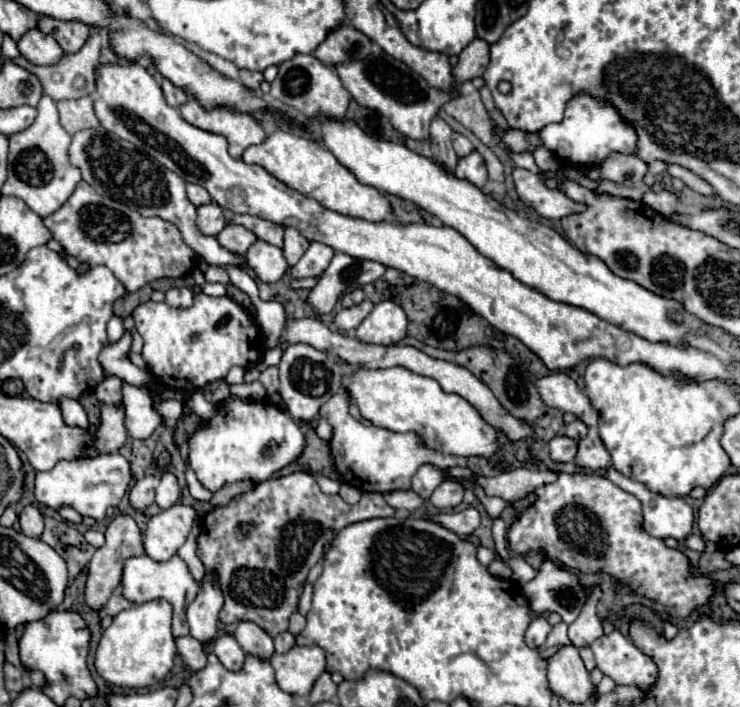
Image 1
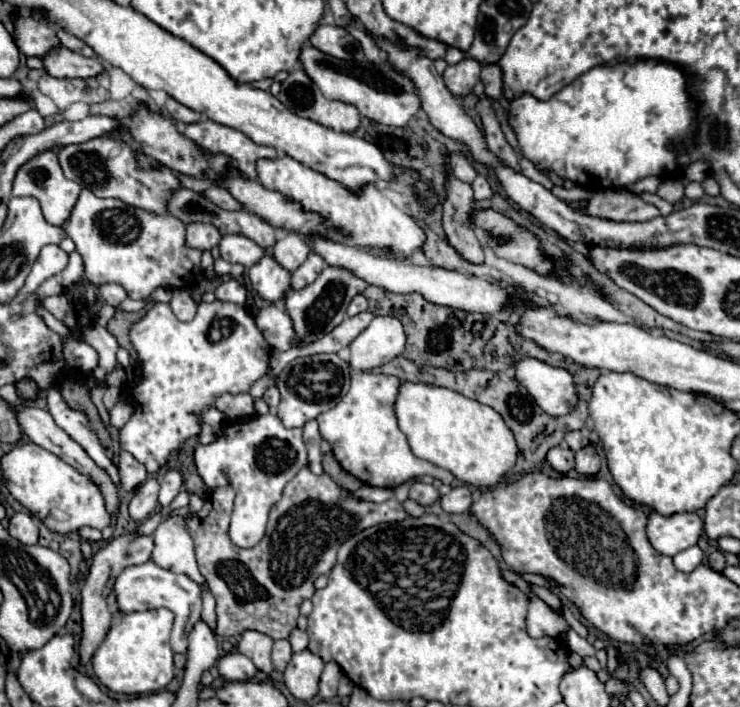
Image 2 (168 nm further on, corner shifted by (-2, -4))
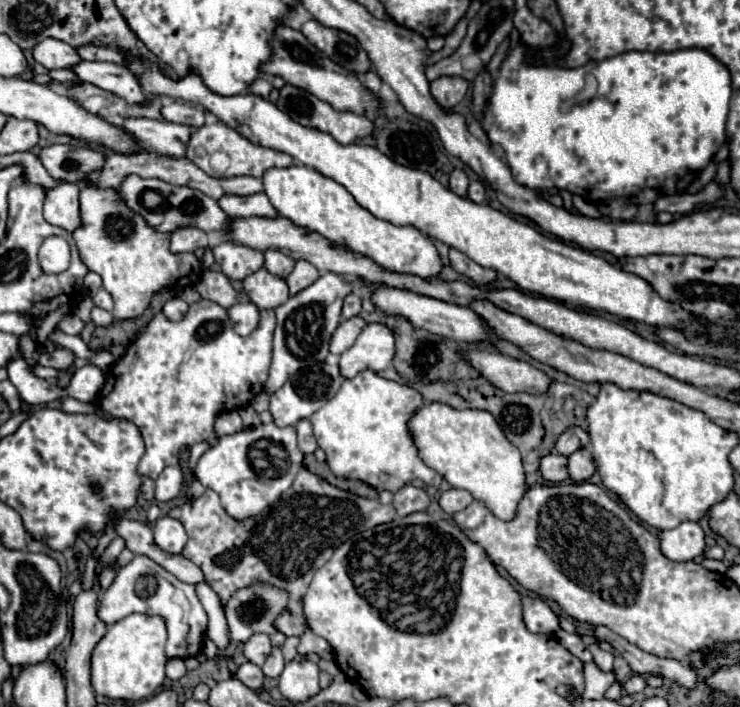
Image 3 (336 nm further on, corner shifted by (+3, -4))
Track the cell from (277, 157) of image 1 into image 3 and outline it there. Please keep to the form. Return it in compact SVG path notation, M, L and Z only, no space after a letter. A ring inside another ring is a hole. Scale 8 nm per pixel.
M288 166L288 168L270 168L264 176L264 192L270 198L272 206L280 216L290 218L296 226L310 228L336 244L342 244L358 254L372 258L386 270L408 272L420 278L438 276L442 260L432 244L432 240L414 226L394 226L390 222L374 218L368 210L358 206L354 198L338 186L338 182L318 174L308 166Z

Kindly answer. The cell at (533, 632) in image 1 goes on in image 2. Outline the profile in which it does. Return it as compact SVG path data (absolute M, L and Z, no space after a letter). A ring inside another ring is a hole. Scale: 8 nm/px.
M523 584L525 594L529 596L529 610L527 610L527 632L531 638L541 636L559 636L569 630L569 624L561 614L551 610L539 596L535 596L527 584Z

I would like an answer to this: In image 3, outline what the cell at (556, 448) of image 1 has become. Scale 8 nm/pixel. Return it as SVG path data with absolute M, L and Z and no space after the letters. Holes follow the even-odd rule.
M550 452L548 456L544 456L542 462L540 462L540 472L542 472L544 480L548 480L548 482L562 482L562 480L566 480L568 478L566 462L568 462L568 458L558 454L558 452Z

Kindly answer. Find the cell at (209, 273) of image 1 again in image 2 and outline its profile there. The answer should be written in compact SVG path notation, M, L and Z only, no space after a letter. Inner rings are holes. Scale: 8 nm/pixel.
M227 278L223 280L217 290L213 292L217 300L225 300L225 302L235 302L235 304L245 304L245 288L243 284L239 284L235 278Z

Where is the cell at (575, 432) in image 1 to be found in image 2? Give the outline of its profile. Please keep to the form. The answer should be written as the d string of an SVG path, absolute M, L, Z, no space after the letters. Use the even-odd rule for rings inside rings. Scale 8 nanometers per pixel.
M575 430L575 432L567 432L567 434L565 434L565 444L567 444L573 452L577 452L577 450L581 450L581 448L585 448L585 446L589 444L589 438L587 438L587 434L583 434L581 430Z

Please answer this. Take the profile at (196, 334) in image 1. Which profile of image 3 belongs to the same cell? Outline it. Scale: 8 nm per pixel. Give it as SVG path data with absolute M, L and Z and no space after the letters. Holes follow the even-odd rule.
M210 300L194 302L178 322L168 320L162 312L154 314L124 356L114 362L96 400L114 418L140 428L146 446L138 464L140 476L156 480L166 466L178 464L182 446L192 446L200 440L208 440L210 446L218 442L214 418L224 410L248 406L264 388L274 326L274 310L264 310L258 330L242 338L234 332L228 310Z

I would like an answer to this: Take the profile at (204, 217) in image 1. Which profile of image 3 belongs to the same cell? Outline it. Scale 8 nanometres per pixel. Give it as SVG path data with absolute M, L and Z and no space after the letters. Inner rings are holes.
M194 226L176 230L170 236L172 252L194 252L196 248L208 248L208 236L206 236L206 232L194 228Z

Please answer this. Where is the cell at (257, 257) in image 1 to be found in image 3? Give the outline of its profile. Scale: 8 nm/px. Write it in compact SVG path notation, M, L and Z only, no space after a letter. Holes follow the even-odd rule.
M260 268L258 272L246 276L242 280L246 294L250 296L250 300L260 308L276 308L282 302L286 302L286 298L290 298L288 294L288 286L286 280L280 276L270 274L266 268Z

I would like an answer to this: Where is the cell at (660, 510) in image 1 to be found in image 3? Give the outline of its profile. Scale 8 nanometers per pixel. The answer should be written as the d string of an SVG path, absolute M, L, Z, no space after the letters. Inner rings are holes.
M686 520L672 530L660 532L660 550L674 562L692 560L704 552L704 532L698 522Z

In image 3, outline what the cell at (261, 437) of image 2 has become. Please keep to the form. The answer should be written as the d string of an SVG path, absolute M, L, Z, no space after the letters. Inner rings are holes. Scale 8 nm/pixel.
M270 422L218 438L218 444L210 446L198 460L194 474L206 488L218 492L224 510L234 520L244 522L270 509L280 494L292 486L302 460L304 454L296 442L296 428L280 428Z

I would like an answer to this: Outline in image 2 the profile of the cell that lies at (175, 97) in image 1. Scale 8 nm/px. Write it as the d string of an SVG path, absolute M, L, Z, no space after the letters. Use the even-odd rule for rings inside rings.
M167 98L165 110L169 112L171 118L175 118L175 120L179 120L179 122L185 122L185 124L187 124L187 122L199 122L199 118L203 118L199 112L195 112L195 110L183 106L183 104L179 104L179 102L173 100L173 98Z

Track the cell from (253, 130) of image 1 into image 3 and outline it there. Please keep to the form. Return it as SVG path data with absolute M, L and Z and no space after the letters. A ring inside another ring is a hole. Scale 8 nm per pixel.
M214 122L214 124L210 124L210 126L204 124L204 126L196 128L196 130L192 132L192 136L190 136L186 156L188 156L198 168L202 168L206 174L218 176L218 174L210 168L210 164L208 164L210 154L216 152L216 150L222 150L222 152L226 152L226 154L230 156L230 168L228 168L226 174L222 174L222 176L226 176L226 178L228 178L228 176L254 176L254 178L262 178L262 174L264 174L268 168L274 168L274 166L282 168L282 166L292 166L292 164L294 164L294 160L292 160L290 156L248 142L242 134L238 134L234 128L226 126L224 122Z

